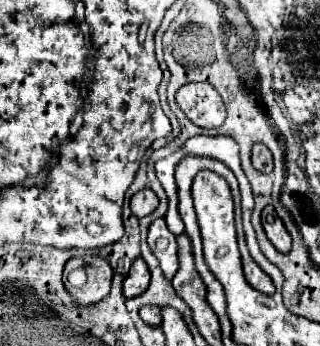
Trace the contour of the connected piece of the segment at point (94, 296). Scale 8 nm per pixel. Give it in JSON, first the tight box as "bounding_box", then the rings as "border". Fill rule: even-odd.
{"bounding_box":[64,254,112,306],"border":[[[86,254],[72,258],[64,268],[64,288],[78,306],[92,306],[110,294],[112,268],[100,258]]]}

